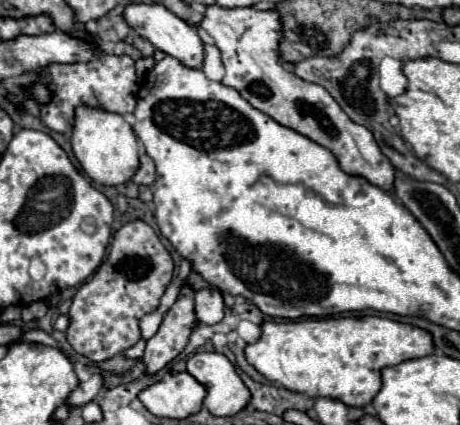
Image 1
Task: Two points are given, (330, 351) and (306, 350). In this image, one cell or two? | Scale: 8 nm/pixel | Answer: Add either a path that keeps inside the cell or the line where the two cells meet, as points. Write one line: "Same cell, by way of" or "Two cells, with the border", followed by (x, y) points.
Same cell, by way of (309, 347)

